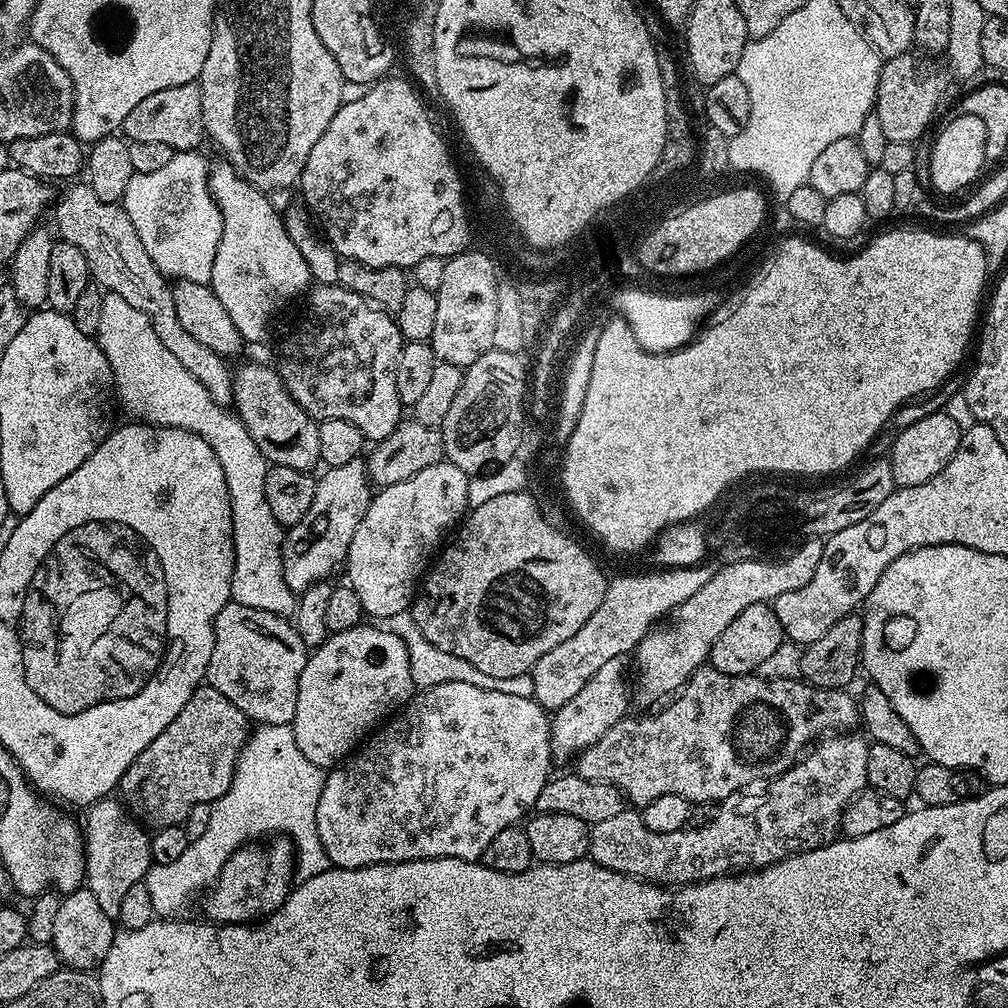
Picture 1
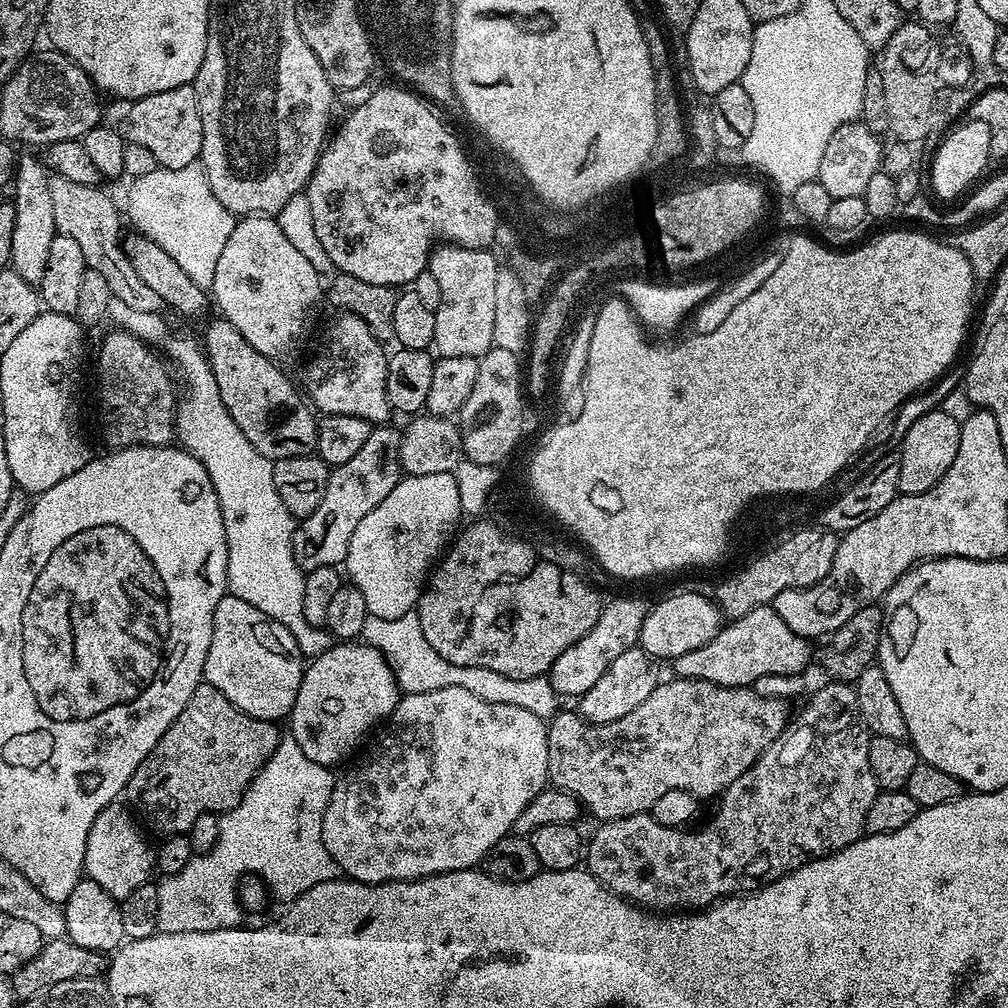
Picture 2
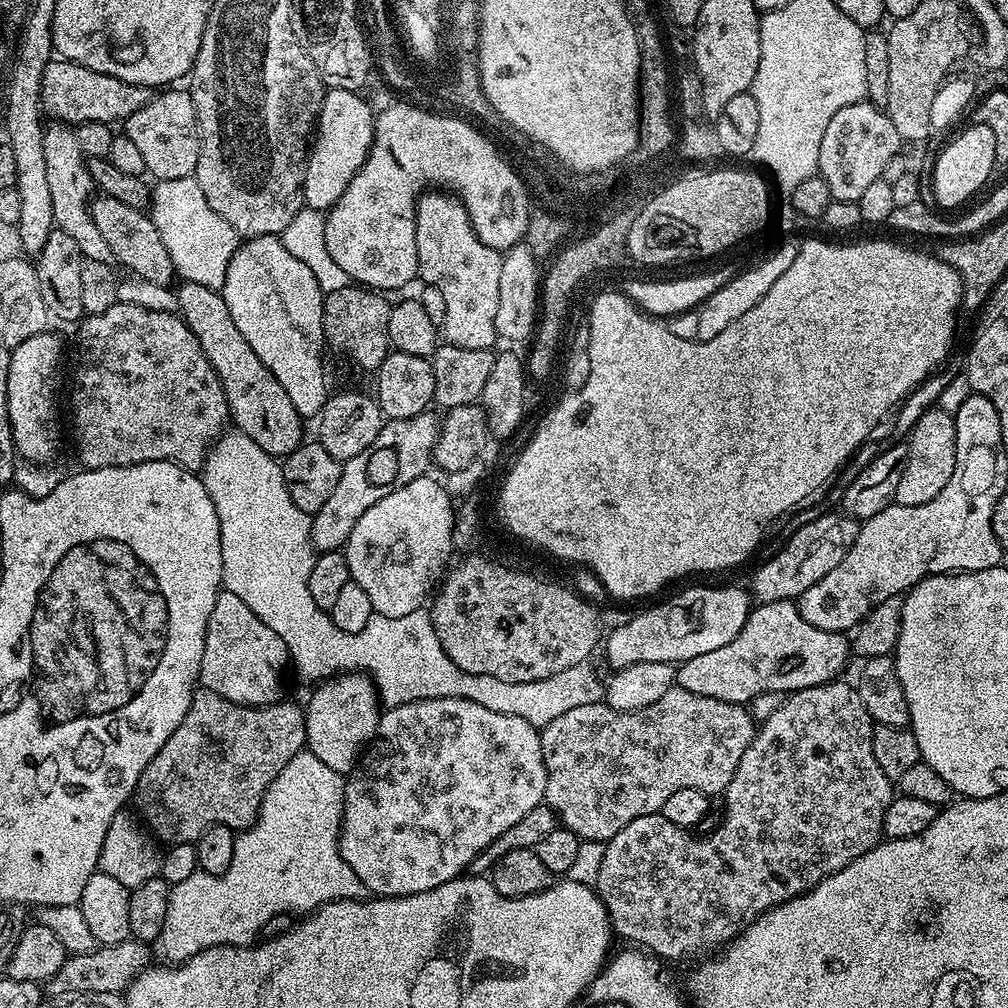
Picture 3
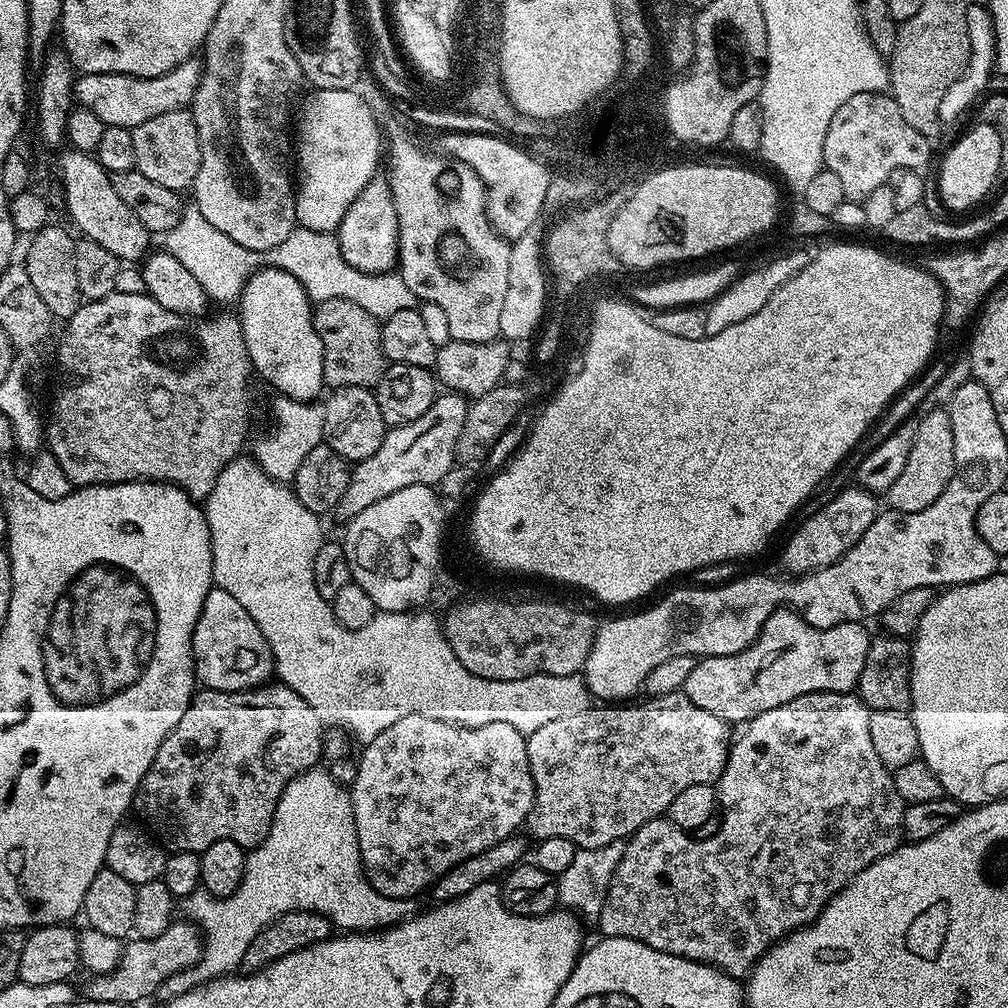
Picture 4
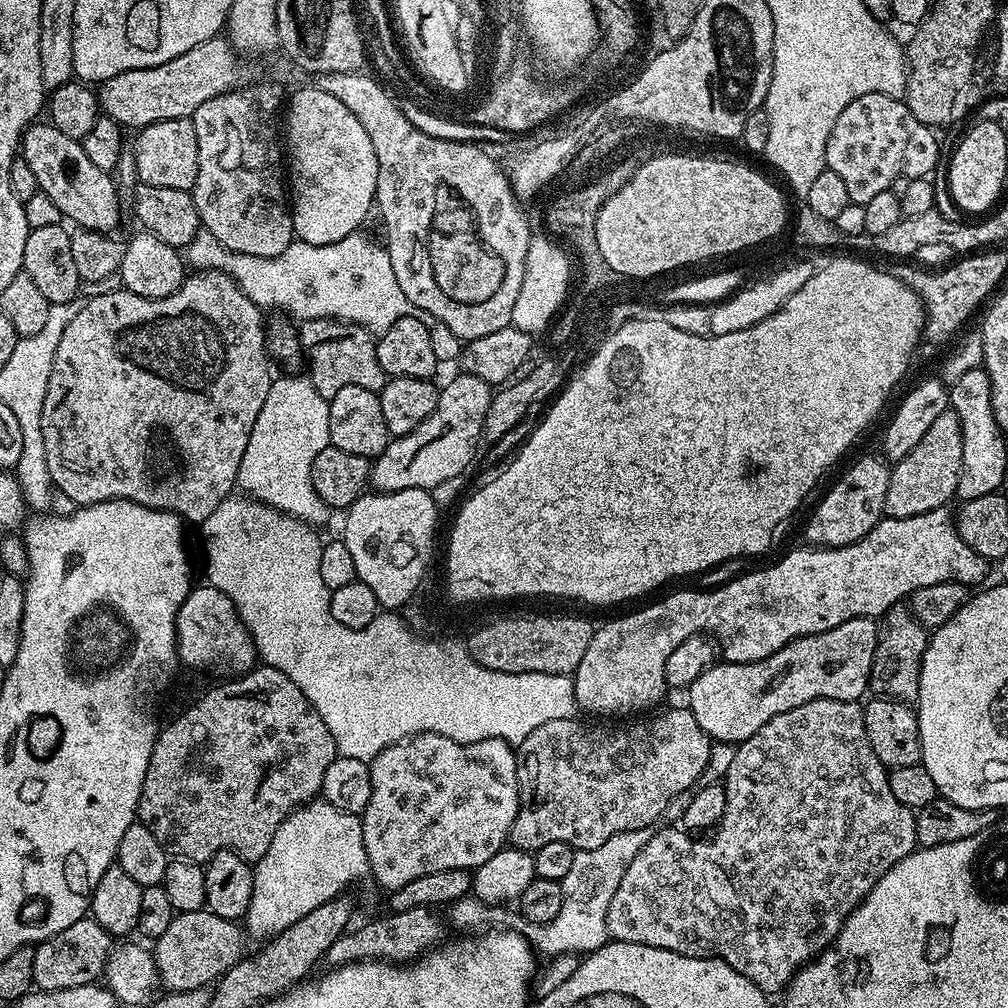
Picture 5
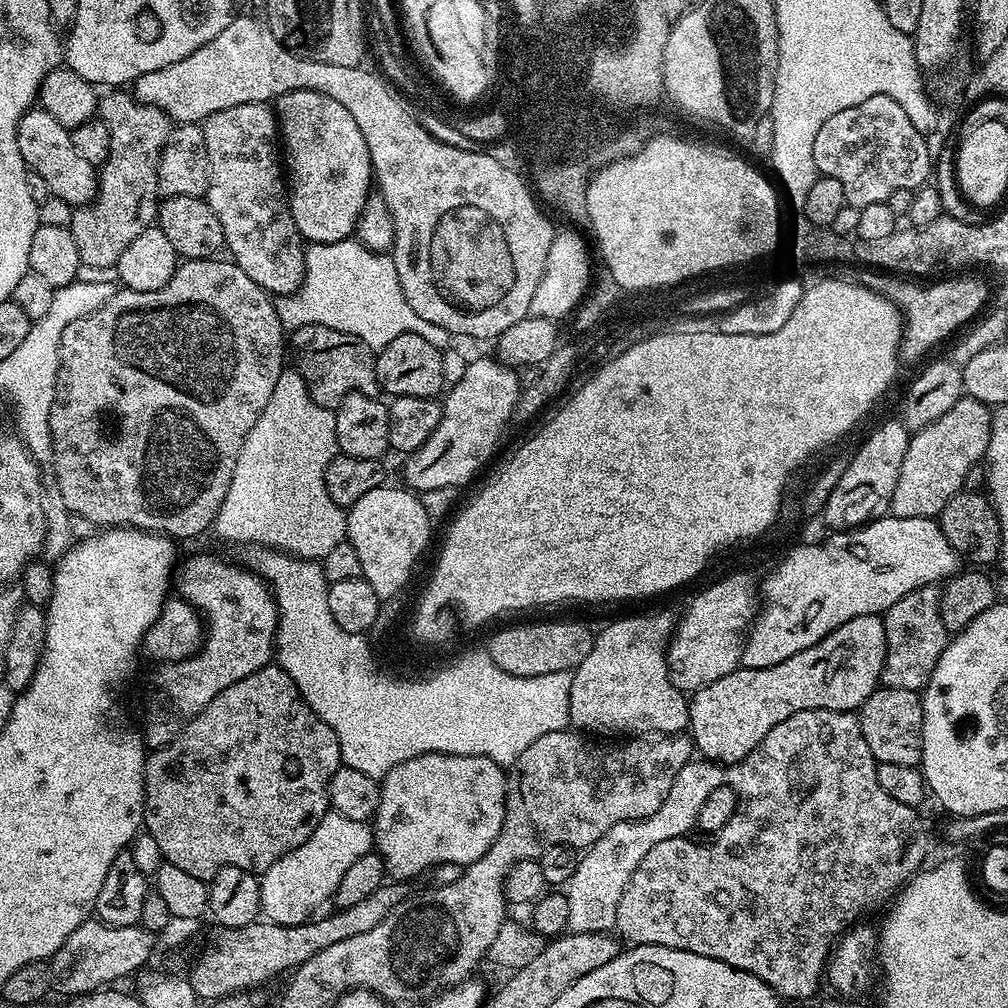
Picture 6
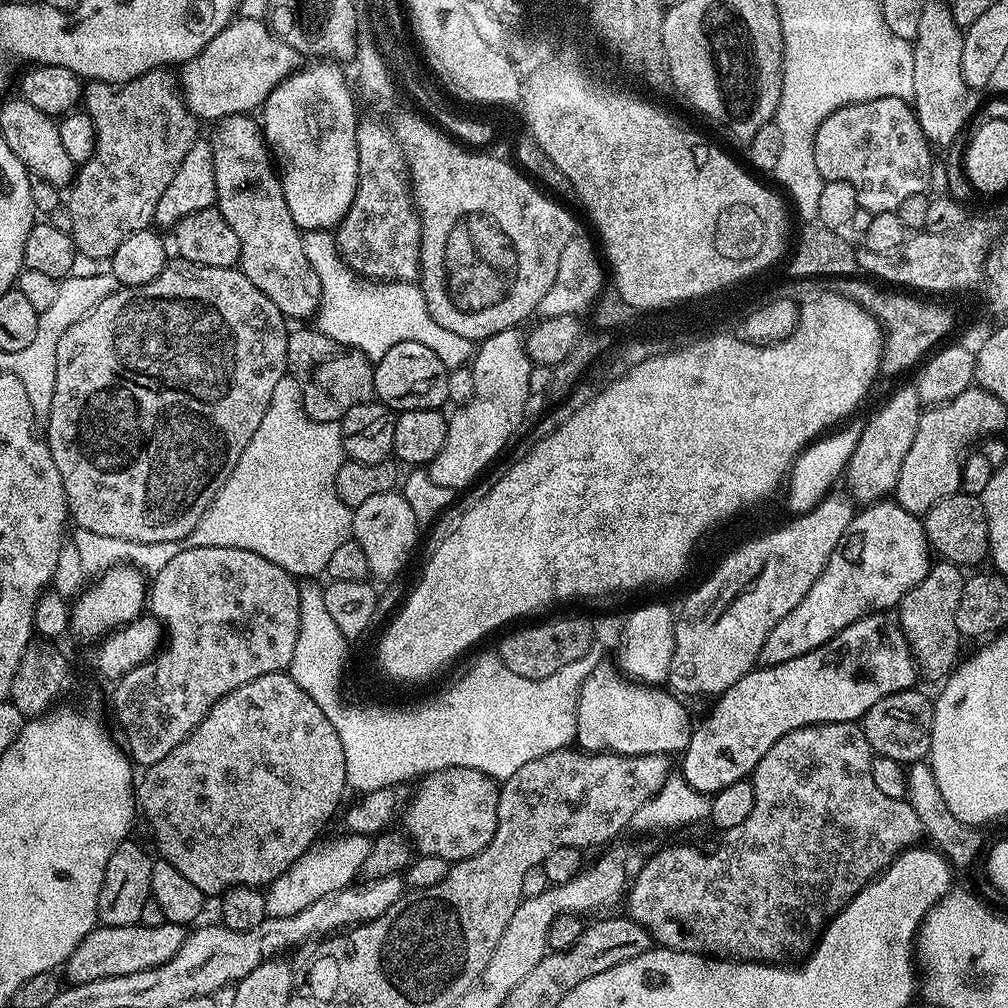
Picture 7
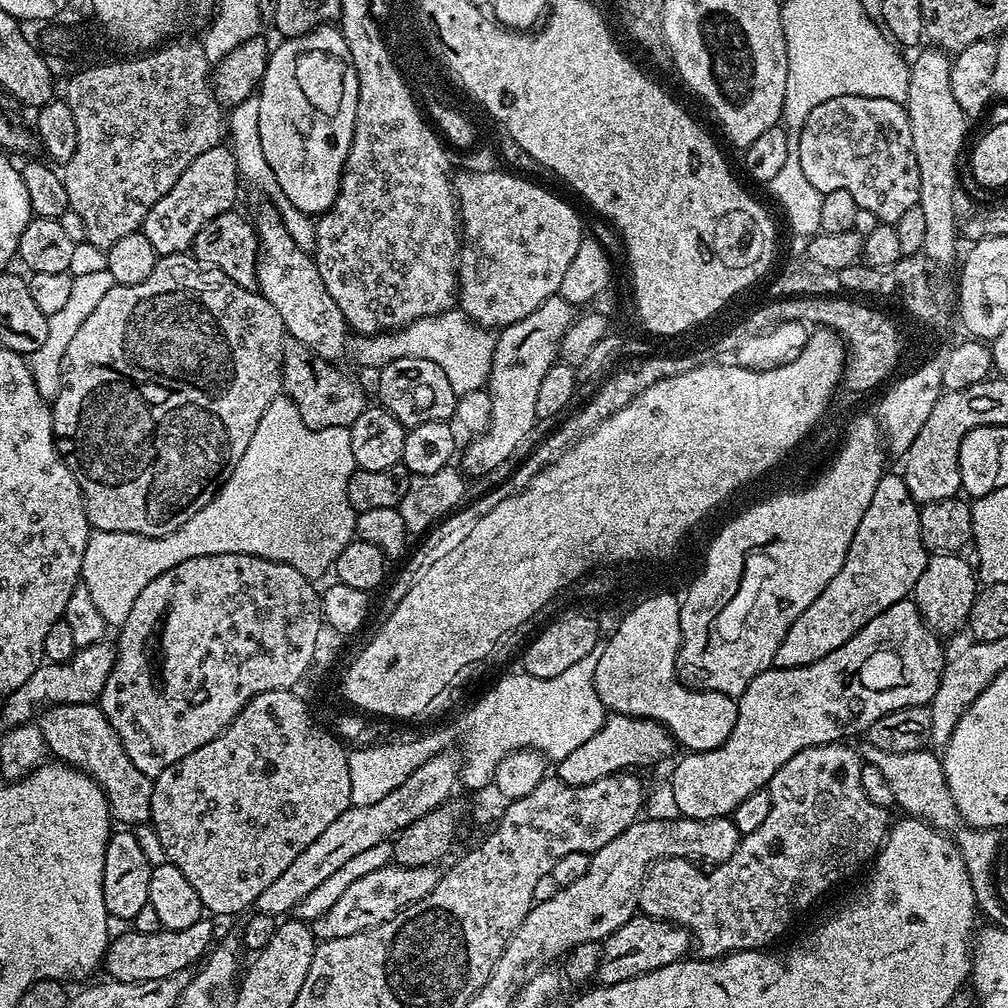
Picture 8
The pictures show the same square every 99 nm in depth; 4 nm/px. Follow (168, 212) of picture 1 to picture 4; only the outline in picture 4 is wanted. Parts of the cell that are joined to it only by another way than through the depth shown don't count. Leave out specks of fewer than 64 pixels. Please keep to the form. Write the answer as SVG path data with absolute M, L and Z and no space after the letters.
M194 206L183 209L177 225L166 234L166 251L174 254L190 274L194 274L203 288L206 290L209 301L220 303L220 306L232 306L239 301L240 291L246 286L246 282L257 268L261 267L261 253L246 250L246 246L238 246L234 238L226 238L222 230L210 226L206 218Z

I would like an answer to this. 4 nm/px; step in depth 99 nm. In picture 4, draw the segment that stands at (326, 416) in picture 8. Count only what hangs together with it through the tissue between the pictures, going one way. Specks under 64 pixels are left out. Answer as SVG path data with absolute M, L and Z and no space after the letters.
M346 298L321 300L312 309L312 325L318 330L324 347L324 383L335 390L346 386L372 388L382 378L386 367L380 345L381 321L371 316L358 302Z

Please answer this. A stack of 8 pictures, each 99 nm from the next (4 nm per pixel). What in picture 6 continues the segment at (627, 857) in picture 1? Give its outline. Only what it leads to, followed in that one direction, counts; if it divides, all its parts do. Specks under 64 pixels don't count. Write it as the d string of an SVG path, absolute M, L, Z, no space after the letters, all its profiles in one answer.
M802 710L786 718L786 722L778 722L778 726L774 726L774 730L770 730L770 734L766 734L766 738L762 738L756 749L745 760L741 760L735 769L734 787L738 806L734 810L734 818L730 818L730 822L726 822L726 826L715 833L713 840L716 841L709 848L703 848L690 840L692 838L683 836L670 838L654 846L642 859L618 902L615 931L625 941L628 939L627 943L632 946L649 944L686 950L721 960L738 970L746 970L762 978L762 982L766 982L766 986L773 988L777 996L785 1001L810 999L819 990L820 980L822 984L825 979L828 961L840 937L859 921L856 919L871 904L878 903L883 896L891 897L926 864L924 859L928 856L928 832L924 829L923 818L919 816L921 813L910 806L902 806L902 802L894 802L894 798L890 798L890 794L878 786L876 765L874 754L870 754L870 746L866 746L866 738L862 738L860 717L856 712Z

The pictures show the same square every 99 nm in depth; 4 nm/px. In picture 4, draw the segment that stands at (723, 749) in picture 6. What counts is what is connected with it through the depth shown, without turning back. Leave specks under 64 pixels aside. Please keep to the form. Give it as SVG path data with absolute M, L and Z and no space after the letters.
M781 606L762 626L758 638L746 650L725 656L697 659L682 689L684 696L710 710L730 726L740 726L766 710L786 706L802 694L852 692L859 685L870 635L863 623L851 620L829 628L815 628L797 612Z

